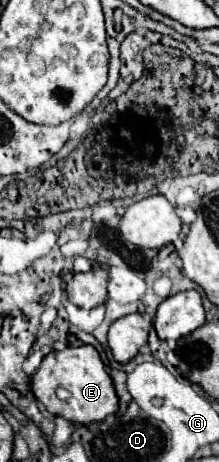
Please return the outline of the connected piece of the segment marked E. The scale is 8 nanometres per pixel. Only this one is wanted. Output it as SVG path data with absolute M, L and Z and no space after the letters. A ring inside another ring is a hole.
M66 346L64 350L54 350L44 356L40 368L32 376L32 392L38 402L54 416L62 416L74 424L92 424L102 422L106 416L118 410L118 396L112 386L112 378L108 376L104 362L94 346ZM62 386L70 392L68 400L60 400L56 396L56 388Z

